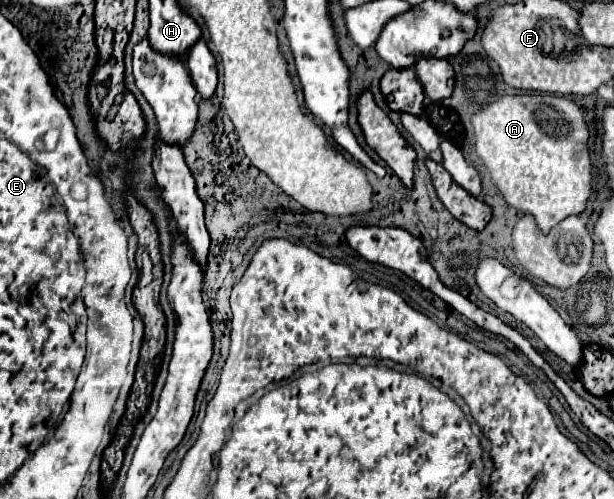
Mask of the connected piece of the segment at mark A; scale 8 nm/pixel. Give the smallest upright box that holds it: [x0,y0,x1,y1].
[472,96,592,234]

